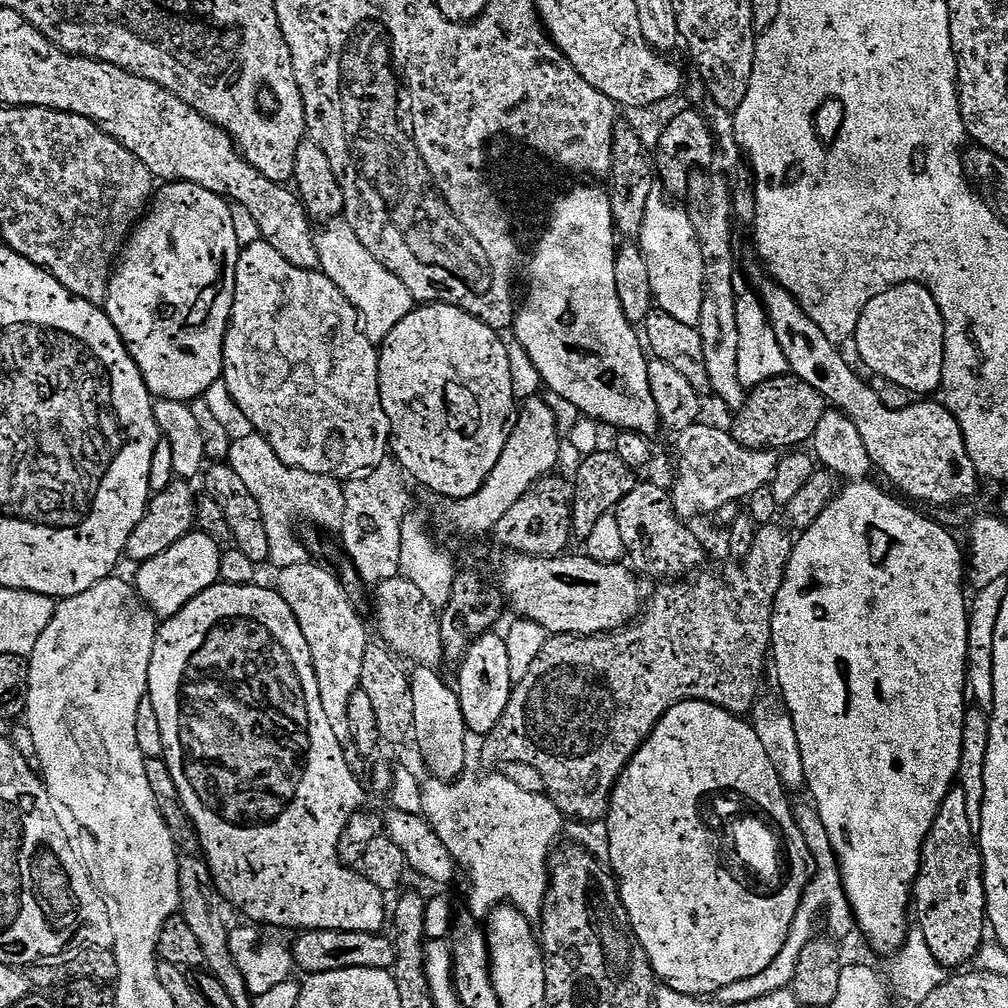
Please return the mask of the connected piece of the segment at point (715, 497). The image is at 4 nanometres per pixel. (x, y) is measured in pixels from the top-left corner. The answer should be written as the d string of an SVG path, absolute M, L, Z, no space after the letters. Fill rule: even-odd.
M697 422L679 433L680 440L680 469L676 472L676 485L671 485L672 505L681 518L688 516L704 516L707 512L716 514L720 508L735 505L738 499L747 501L763 491L762 486L767 487L773 478L774 470L777 468L779 455L775 451L752 451L737 445L736 439L732 437L731 431L715 428L712 424Z

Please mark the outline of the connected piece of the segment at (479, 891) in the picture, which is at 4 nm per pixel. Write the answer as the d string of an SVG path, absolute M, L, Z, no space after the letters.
M503 774L484 776L481 780L468 779L469 778L461 778L451 782L435 778L428 778L428 781L425 779L423 783L421 783L422 816L427 820L430 827L433 828L434 834L442 840L443 845L449 850L455 863L459 865L461 869L469 868L469 870L472 871L472 904L474 907L491 910L493 908L499 908L507 902L511 907L520 911L527 920L533 922L539 921L540 915L544 912L544 899L548 893L550 857L557 847L558 841L556 841L556 839L559 838L560 832L562 836L562 829L566 824L565 817L558 810L556 803L553 802L547 794L544 792L529 794L528 791L522 790L519 786L514 786L514 782L510 782L510 778L506 778Z

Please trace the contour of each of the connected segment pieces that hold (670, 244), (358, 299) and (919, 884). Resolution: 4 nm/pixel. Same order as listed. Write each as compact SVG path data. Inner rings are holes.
M654 190L646 205L638 247L644 253L646 270L650 270L650 286L659 311L678 318L678 322L686 322L686 326L697 327L704 297L704 267L698 238L687 211L683 207L675 208Z
M337 218L325 228L328 229L321 236L319 233L315 237L320 268L330 278L330 282L334 282L334 286L338 286L338 290L342 290L344 297L356 307L365 336L379 346L390 334L390 330L394 330L394 326L398 326L398 322L402 322L402 318L412 312L414 301L410 290L402 286L402 278L394 278L394 274L390 274L390 270L386 270L386 266L382 266L382 262L378 262L378 258L374 258L374 254L370 254L370 250L366 250L362 242L358 242L347 220Z
M958 786L953 787L942 802L940 813L924 843L924 853L920 855L920 873L914 885L914 908L920 911L918 930L930 946L930 954L945 970L960 970L977 959L986 937L986 890L984 889L984 860L980 856L977 833L966 814L966 794Z

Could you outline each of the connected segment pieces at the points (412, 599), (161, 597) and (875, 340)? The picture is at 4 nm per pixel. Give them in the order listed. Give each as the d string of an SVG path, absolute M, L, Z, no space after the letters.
M401 574L375 585L374 592L376 592L376 628L381 636L379 639L397 657L405 656L400 657L405 661L413 660L411 662L413 665L439 669L440 663L445 663L446 660L440 633L440 617L437 609L432 608L430 602L426 602L422 590L418 590L414 582L410 582Z
M193 530L174 542L170 550L158 554L158 558L145 560L137 567L140 569L134 579L135 590L157 617L167 618L178 614L193 598L219 581L220 554L221 549L210 537Z
M920 284L896 285L885 293L871 299L870 304L862 310L858 319L854 345L860 360L876 376L905 388L908 392L924 392L920 394L939 393L944 383L944 315L940 313L938 302L930 290Z

